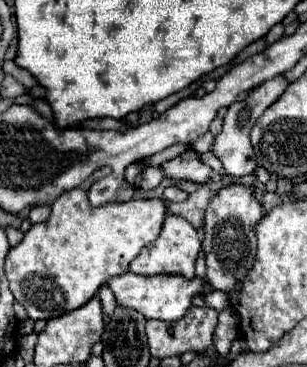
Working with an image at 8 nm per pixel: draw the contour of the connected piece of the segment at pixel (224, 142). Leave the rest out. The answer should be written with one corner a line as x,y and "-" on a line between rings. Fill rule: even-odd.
273,77
273,79
265,81
263,85
259,85
257,89
253,89
245,101
235,101
233,105
229,105
229,111
223,119
223,129
213,141
213,155
223,163
225,173
229,177
243,177
243,175
249,175
255,171
257,163
255,163
255,153
253,153
253,145
249,139
249,131
253,129
255,119
259,119
263,115
263,111
279,99
279,95
285,91
287,85
289,83
285,81
285,77

